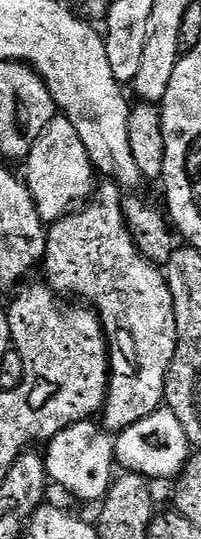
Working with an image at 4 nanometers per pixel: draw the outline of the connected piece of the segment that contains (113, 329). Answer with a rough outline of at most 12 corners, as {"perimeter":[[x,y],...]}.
{"perimeter":[[111,180],[46,230],[47,285],[92,298],[109,399],[164,381],[172,293]]}

